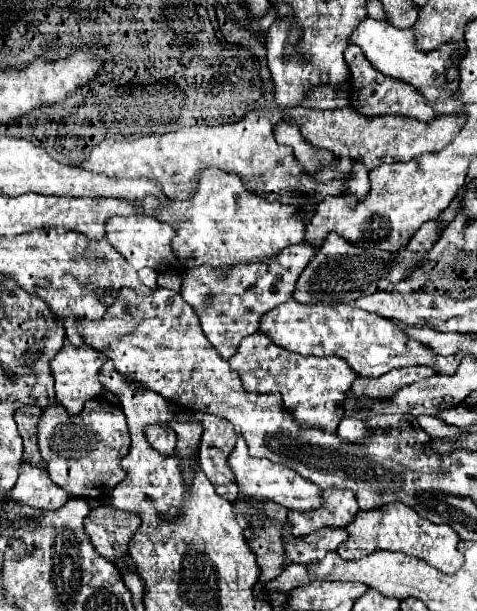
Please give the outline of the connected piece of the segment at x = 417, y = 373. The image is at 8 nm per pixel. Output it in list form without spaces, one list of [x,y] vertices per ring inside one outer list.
[[[403,367],[403,369],[393,369],[377,379],[365,379],[357,377],[351,385],[351,395],[361,401],[361,399],[389,399],[395,395],[395,391],[431,377],[435,371],[429,367]]]

